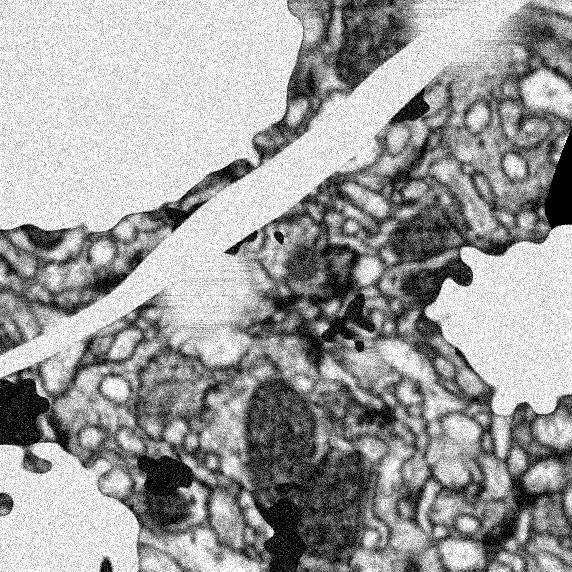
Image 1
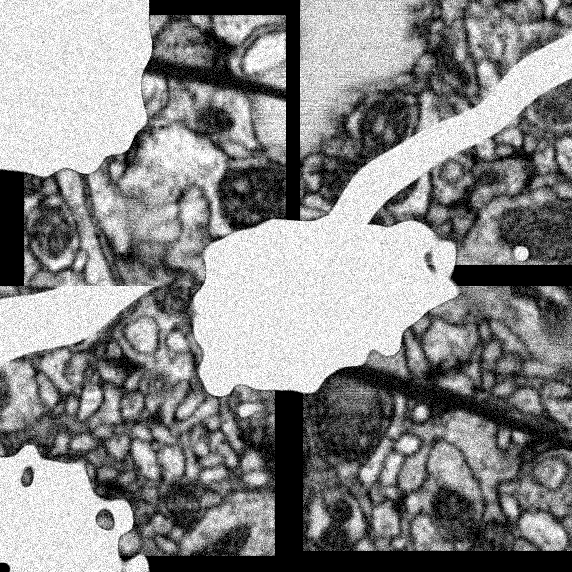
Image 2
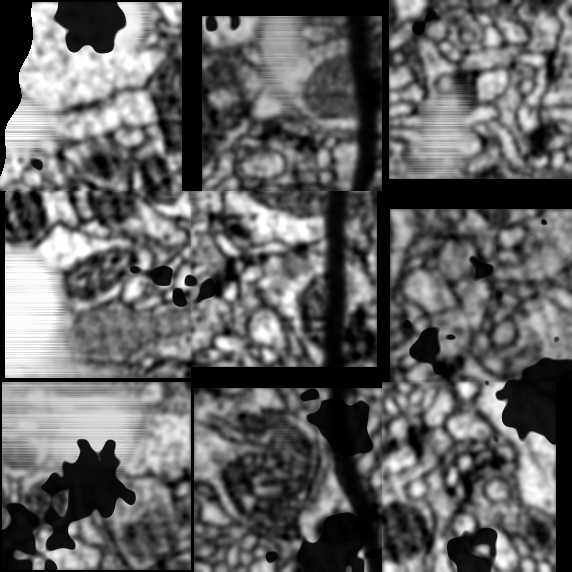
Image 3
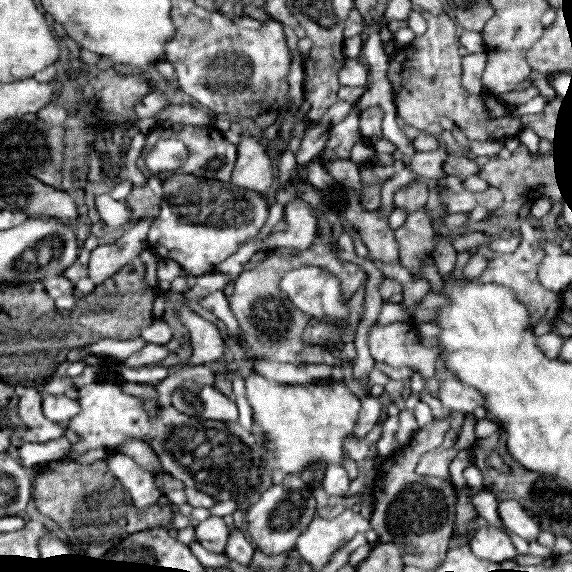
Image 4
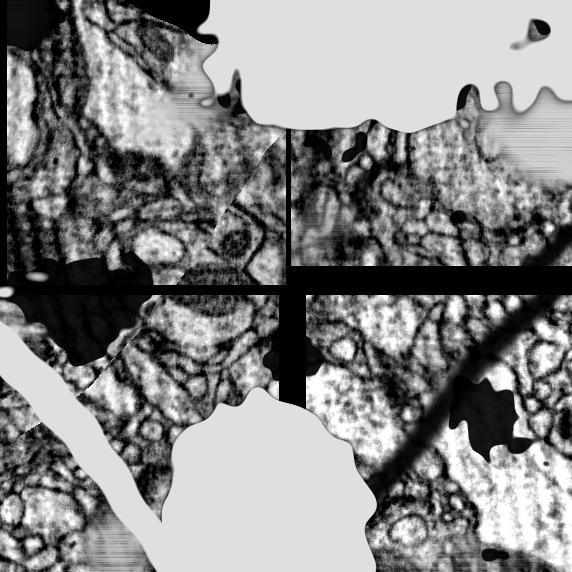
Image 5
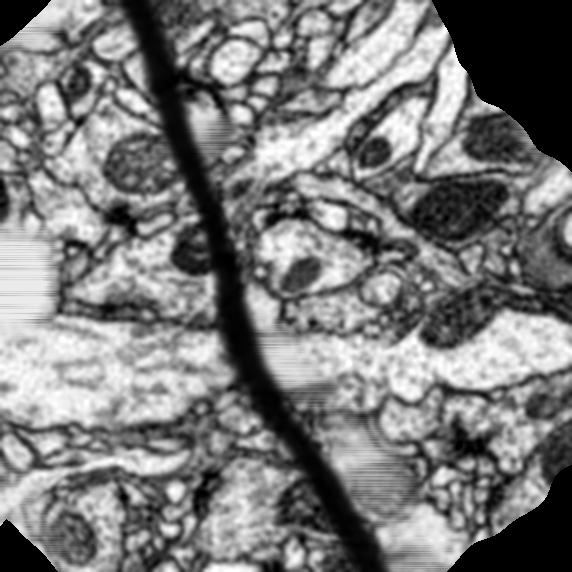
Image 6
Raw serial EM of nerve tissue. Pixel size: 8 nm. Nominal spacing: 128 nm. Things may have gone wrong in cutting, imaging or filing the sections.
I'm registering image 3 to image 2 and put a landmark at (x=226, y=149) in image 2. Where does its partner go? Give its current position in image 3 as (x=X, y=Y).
(x=248, y=441)

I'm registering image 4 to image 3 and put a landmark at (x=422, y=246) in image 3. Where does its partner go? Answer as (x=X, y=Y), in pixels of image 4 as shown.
(x=377, y=210)

